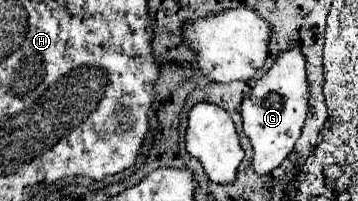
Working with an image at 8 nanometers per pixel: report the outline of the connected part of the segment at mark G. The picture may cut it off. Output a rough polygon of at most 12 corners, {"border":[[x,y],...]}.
{"border":[[281,52],[241,104],[253,168],[293,152],[309,112],[303,52]]}

